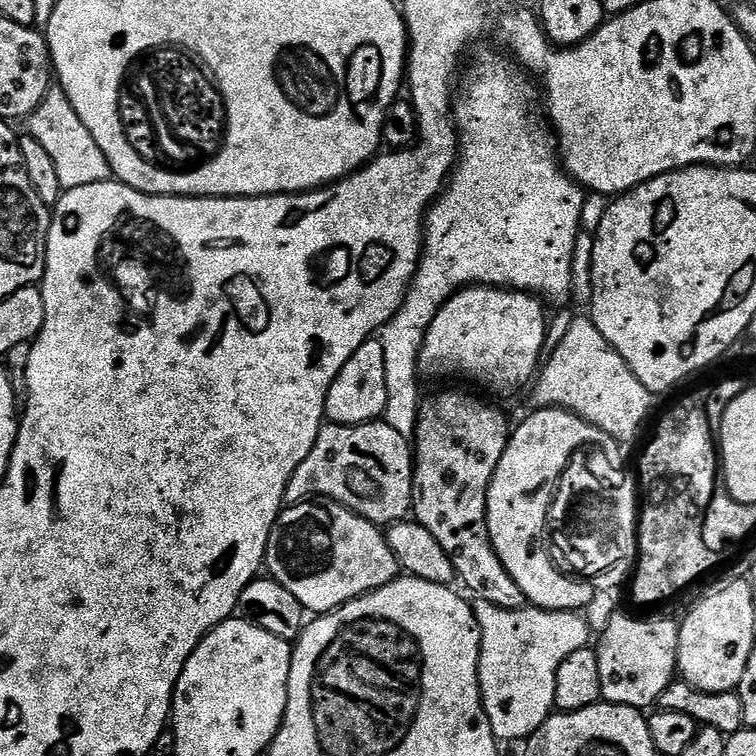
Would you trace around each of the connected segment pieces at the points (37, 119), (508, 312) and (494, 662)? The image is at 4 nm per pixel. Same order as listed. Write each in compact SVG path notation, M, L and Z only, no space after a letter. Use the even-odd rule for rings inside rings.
M59 86L49 88L46 98L27 117L27 135L33 136L54 158L54 166L58 173L58 182L67 190L78 186L94 186L94 182L106 182L113 179L110 162L106 162L106 154L102 154L102 146L94 142L90 130L78 118L78 110L70 106L70 98L66 98L64 89Z
M491 286L461 288L430 322L420 351L419 371L428 376L456 376L461 372L492 392L512 392L522 387L537 375L545 355L548 316L543 306L530 292Z
M476 600L474 607L482 634L480 697L497 741L527 741L556 708L558 666L578 650L589 647L588 621L580 612L548 612L525 606L506 610L494 602Z

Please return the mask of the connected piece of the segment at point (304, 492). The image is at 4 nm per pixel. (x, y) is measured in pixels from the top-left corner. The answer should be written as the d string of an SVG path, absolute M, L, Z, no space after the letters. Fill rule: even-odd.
M383 422L325 423L314 442L314 450L306 454L306 462L290 478L284 502L291 506L309 498L323 498L349 508L371 524L391 526L409 519L412 511L413 467L413 445L394 426Z

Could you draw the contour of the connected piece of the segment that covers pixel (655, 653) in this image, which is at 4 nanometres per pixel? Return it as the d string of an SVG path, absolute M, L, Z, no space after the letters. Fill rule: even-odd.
M623 614L612 616L606 630L599 633L600 648L595 649L598 674L602 674L601 697L609 704L651 709L659 701L662 690L674 683L678 672L679 637L680 626L675 619L639 620L636 616Z

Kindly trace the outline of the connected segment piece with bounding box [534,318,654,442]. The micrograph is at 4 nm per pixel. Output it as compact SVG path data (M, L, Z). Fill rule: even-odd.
M591 319L574 321L550 356L551 352L534 380L536 408L565 408L621 442L632 440L639 434L652 408L654 393L634 378L628 363L612 349L606 338L602 338Z

